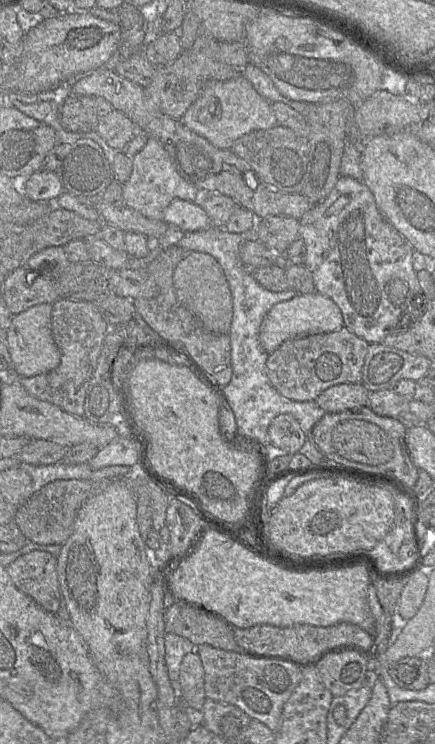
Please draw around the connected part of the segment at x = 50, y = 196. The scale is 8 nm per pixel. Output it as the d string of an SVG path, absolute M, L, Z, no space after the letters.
M43 168L30 175L25 184L25 198L32 202L54 203L63 192L58 176Z

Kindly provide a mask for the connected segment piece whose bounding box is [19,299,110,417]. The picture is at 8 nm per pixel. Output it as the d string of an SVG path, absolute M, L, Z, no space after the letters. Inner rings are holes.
M58 299L52 304L51 329L61 354L59 366L45 374L21 377L19 381L29 395L54 404L76 417L84 417L85 395L110 326L96 304Z

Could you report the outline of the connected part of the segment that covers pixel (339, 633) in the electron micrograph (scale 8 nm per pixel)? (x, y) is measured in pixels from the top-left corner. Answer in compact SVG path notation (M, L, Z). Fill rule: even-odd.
M340 623L333 626L312 626L308 624L291 627L276 627L267 624L255 625L250 628L233 628L233 635L237 645L243 652L267 654L284 654L298 661L316 659L325 650L343 644L357 644L371 653L377 653L376 637L362 628L349 623Z

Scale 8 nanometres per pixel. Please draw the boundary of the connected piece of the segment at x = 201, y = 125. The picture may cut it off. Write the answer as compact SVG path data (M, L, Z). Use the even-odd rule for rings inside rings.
M243 74L226 81L208 82L181 117L181 121L186 127L221 149L230 149L234 141L246 133L278 125L271 103L254 89Z

